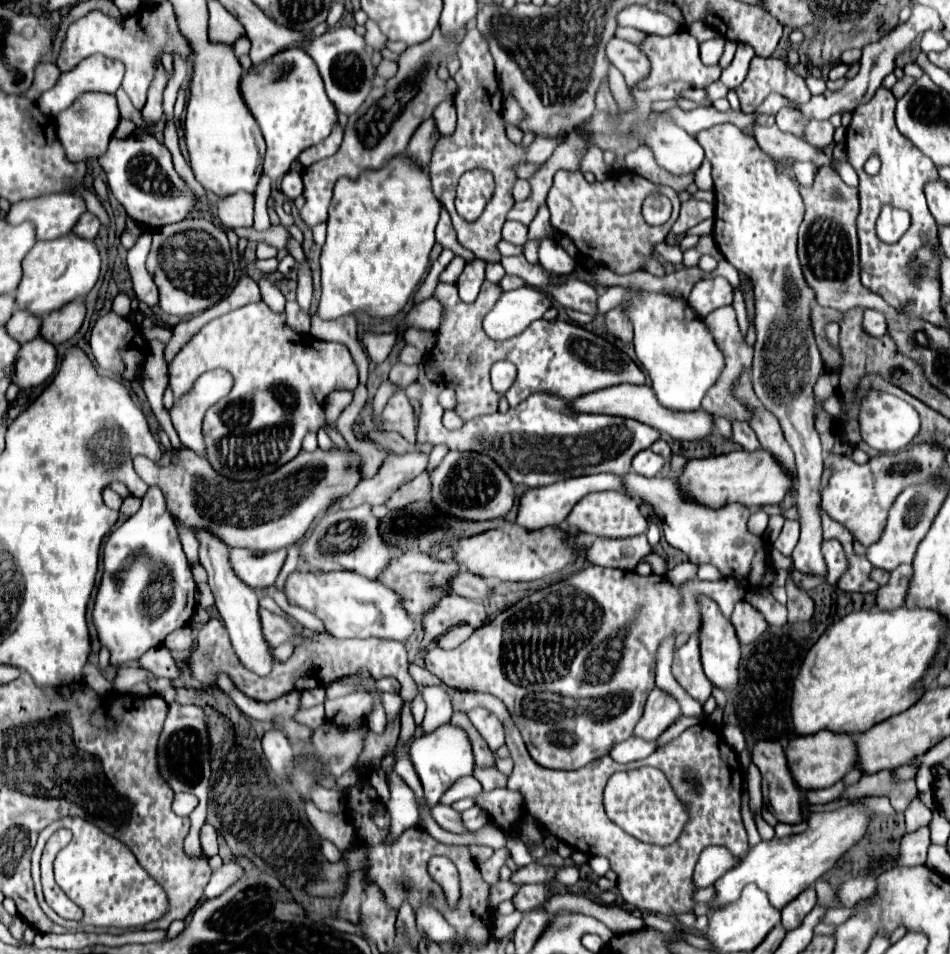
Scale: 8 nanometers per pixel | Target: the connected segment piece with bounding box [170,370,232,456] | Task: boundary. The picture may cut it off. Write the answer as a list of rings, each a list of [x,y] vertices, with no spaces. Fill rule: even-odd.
[[[212,370],[202,374],[190,392],[186,392],[180,400],[174,400],[170,410],[170,418],[174,430],[178,432],[184,446],[194,450],[198,456],[204,456],[204,440],[200,432],[200,420],[206,410],[224,398],[232,388],[232,376],[224,370]]]

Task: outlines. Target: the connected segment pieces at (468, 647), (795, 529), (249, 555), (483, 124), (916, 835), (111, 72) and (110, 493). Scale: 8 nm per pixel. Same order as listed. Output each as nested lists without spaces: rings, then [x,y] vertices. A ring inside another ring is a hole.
[[[588,566],[588,568],[584,568],[584,570],[580,570],[580,572],[576,572],[576,574],[572,574],[572,576],[568,576],[566,580],[560,580],[560,582],[556,582],[556,584],[550,584],[550,586],[546,586],[546,588],[540,588],[540,590],[536,590],[534,594],[530,594],[528,598],[522,598],[522,600],[518,600],[514,606],[510,606],[510,608],[506,608],[504,612],[500,612],[494,620],[490,620],[488,624],[484,624],[482,628],[478,628],[464,644],[460,644],[458,648],[454,648],[454,650],[442,650],[442,648],[432,648],[432,650],[428,650],[426,654],[424,654],[424,662],[426,662],[426,668],[434,674],[434,676],[438,676],[444,684],[450,684],[452,688],[476,688],[476,690],[480,690],[480,692],[490,692],[490,694],[494,694],[494,696],[498,696],[504,704],[506,704],[506,708],[508,708],[508,712],[510,712],[510,716],[512,716],[512,720],[514,720],[514,724],[518,724],[518,728],[520,728],[520,732],[522,732],[522,738],[524,738],[524,742],[526,742],[526,748],[528,748],[528,752],[530,752],[530,756],[540,764],[540,766],[544,766],[544,768],[556,769],[556,770],[566,770],[572,771],[582,768],[582,766],[586,766],[588,762],[592,762],[592,760],[596,760],[596,758],[602,758],[602,756],[606,756],[608,752],[610,752],[610,748],[614,746],[614,744],[618,744],[618,742],[622,742],[622,740],[626,740],[626,738],[630,738],[632,736],[632,728],[636,726],[636,720],[640,720],[640,712],[644,710],[644,700],[648,698],[648,692],[652,692],[652,688],[654,688],[654,664],[656,664],[656,648],[658,648],[658,644],[666,638],[666,636],[670,636],[672,632],[686,632],[686,634],[696,634],[698,632],[698,628],[700,628],[700,612],[698,612],[698,604],[696,604],[696,596],[698,594],[706,594],[706,596],[710,596],[712,600],[716,600],[718,602],[718,606],[720,606],[720,610],[722,610],[722,614],[726,616],[726,618],[730,618],[730,614],[732,614],[732,610],[734,610],[734,604],[738,602],[738,600],[742,600],[744,598],[744,586],[740,586],[740,582],[738,580],[734,580],[734,578],[722,578],[722,580],[716,580],[716,582],[702,582],[702,580],[698,580],[698,578],[694,578],[694,580],[690,580],[690,582],[686,582],[684,584],[684,610],[680,610],[678,608],[678,600],[680,600],[680,592],[664,578],[664,576],[656,576],[656,574],[650,574],[650,576],[640,576],[640,574],[636,574],[636,572],[632,572],[632,570],[614,570],[614,568],[600,568],[600,566]]]
[[[786,520],[778,540],[774,542],[774,548],[778,548],[784,556],[790,556],[798,542],[798,534],[800,534],[800,524],[796,520]]]
[[[232,548],[230,550],[230,560],[234,572],[244,580],[250,588],[264,588],[272,586],[282,564],[286,558],[288,548],[280,548],[274,552],[252,552],[248,548]]]
[[[468,28],[468,34],[458,48],[458,58],[462,62],[460,70],[454,76],[454,82],[458,86],[456,96],[454,96],[454,106],[458,110],[458,126],[454,134],[440,136],[434,146],[434,154],[430,162],[432,188],[434,188],[436,198],[448,210],[452,224],[460,236],[460,244],[464,248],[474,248],[472,250],[474,256],[484,262],[500,262],[502,256],[496,246],[502,240],[500,230],[502,230],[502,224],[506,222],[506,214],[514,206],[512,186],[514,186],[514,180],[518,178],[514,168],[524,164],[526,146],[514,144],[506,136],[506,124],[502,118],[502,90],[498,86],[498,78],[494,72],[494,58],[490,54],[488,40],[482,36],[478,28]],[[472,168],[488,170],[493,175],[496,186],[494,198],[490,200],[484,214],[474,224],[460,218],[454,208],[454,194],[456,194],[458,178],[462,176],[462,172],[472,170]],[[472,238],[474,238],[474,246],[472,246]]]
[[[926,826],[918,828],[916,832],[908,832],[902,838],[900,846],[900,860],[898,866],[916,866],[926,862],[926,852],[930,846],[930,830]]]
[[[94,54],[82,60],[72,72],[64,72],[58,84],[38,98],[38,106],[44,114],[58,114],[82,92],[114,94],[120,88],[122,76],[124,64],[120,60]]]
[[[106,487],[102,493],[104,503],[113,510],[119,510],[122,504],[122,498],[110,487]],[[116,500],[116,502],[114,502]]]

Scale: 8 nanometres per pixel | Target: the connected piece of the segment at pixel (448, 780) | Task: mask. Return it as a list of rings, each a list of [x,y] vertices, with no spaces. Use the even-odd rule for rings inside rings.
[[[450,722],[442,724],[438,730],[434,730],[432,734],[428,736],[420,736],[420,738],[414,738],[410,742],[410,758],[412,758],[412,764],[422,780],[422,786],[424,786],[424,806],[420,808],[420,820],[424,822],[424,828],[428,830],[428,834],[444,844],[468,844],[468,834],[464,836],[452,836],[452,832],[444,832],[430,816],[430,806],[434,806],[440,796],[462,776],[470,776],[472,770],[474,770],[474,754],[472,754],[472,746],[470,746],[470,738],[468,734],[460,728],[460,726],[454,726]]]

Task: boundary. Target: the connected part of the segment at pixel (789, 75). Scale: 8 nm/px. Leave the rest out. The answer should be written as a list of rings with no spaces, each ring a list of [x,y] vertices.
[[[756,56],[742,87],[737,88],[742,112],[752,114],[758,104],[772,92],[778,92],[798,104],[810,100],[810,90],[806,88],[802,76],[796,74],[784,60]]]

